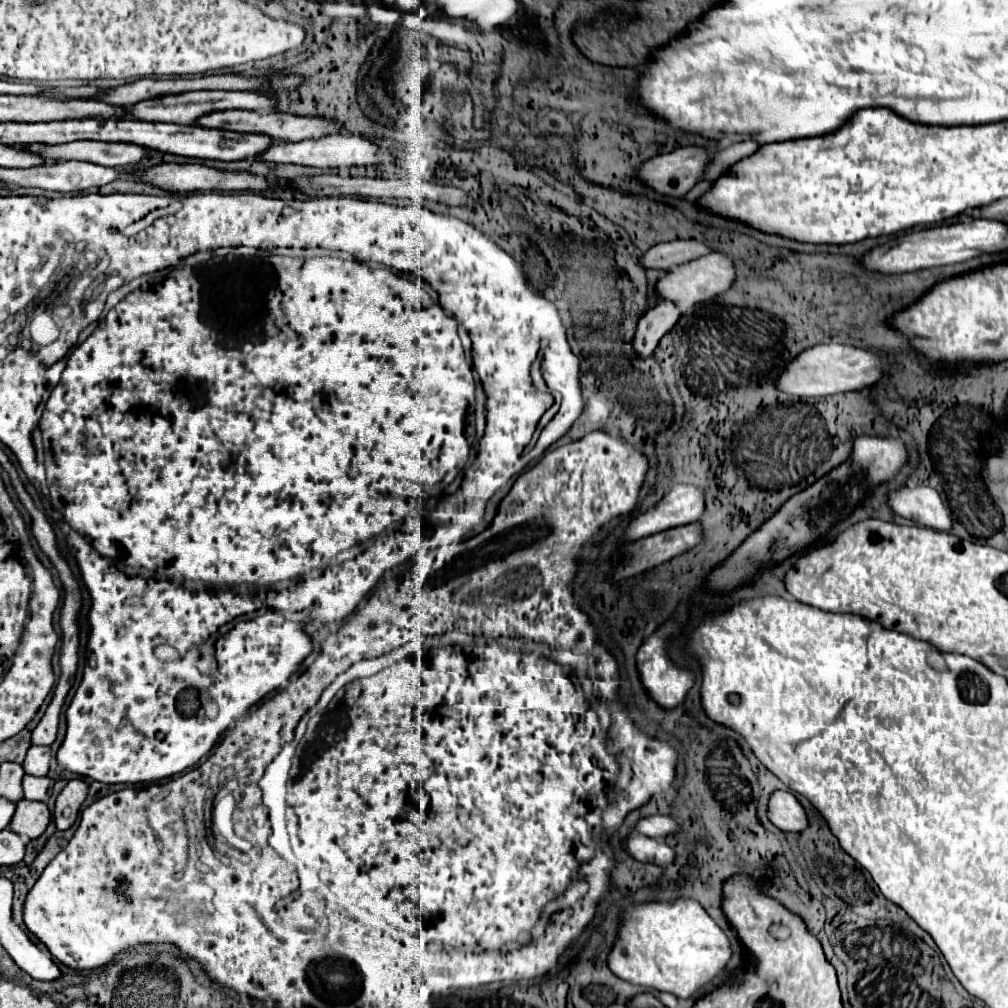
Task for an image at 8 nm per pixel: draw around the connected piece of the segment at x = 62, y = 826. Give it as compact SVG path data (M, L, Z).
M76 778L64 786L64 790L56 798L56 808L54 808L58 830L68 830L76 822L80 806L86 800L86 794L88 794L88 784L84 780Z

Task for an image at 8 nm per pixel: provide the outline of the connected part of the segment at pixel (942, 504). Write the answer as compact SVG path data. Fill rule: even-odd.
M906 486L890 494L888 504L892 510L908 520L914 520L920 526L950 532L952 530L952 510L946 500L940 498L940 492L928 486Z

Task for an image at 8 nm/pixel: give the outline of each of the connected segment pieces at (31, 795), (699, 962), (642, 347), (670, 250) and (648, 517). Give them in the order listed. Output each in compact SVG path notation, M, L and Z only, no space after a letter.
M26 774L24 780L22 780L22 786L24 786L24 798L26 800L40 800L40 802L48 802L50 798L50 790L54 786L54 780L48 778L48 776L30 776Z
M676 900L676 902L656 902L656 904L642 904L628 908L628 912L622 916L622 928L618 934L618 940L614 942L614 948L608 956L610 970L630 982L644 986L646 990L658 990L658 992L670 992L678 998L696 998L702 996L704 988L726 968L726 964L732 958L732 944L728 936L722 932L722 928L700 908L696 900Z
M660 302L652 310L648 310L636 328L634 350L638 356L650 356L656 350L660 338L672 330L678 322L680 310L674 302Z
M672 240L664 244L652 246L642 258L644 268L658 268L658 270L670 270L672 266L686 264L690 260L696 260L700 256L706 256L714 252L710 246L706 246L700 240Z
M674 484L672 490L656 504L656 508L632 520L626 538L638 540L674 526L684 526L700 520L706 508L704 496L704 488L698 488L694 484Z

